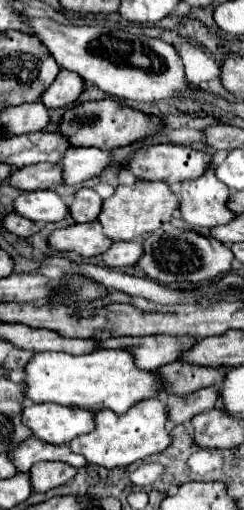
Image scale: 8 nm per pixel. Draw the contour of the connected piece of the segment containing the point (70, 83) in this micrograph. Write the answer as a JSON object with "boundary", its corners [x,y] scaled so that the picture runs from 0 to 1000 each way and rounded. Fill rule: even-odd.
{"boundary":[[[254,135],[230,151],[230,163],[197,171],[197,178],[164,190],[164,198],[205,214],[279,210],[303,206],[336,182],[344,182],[344,155],[295,139]]]}

